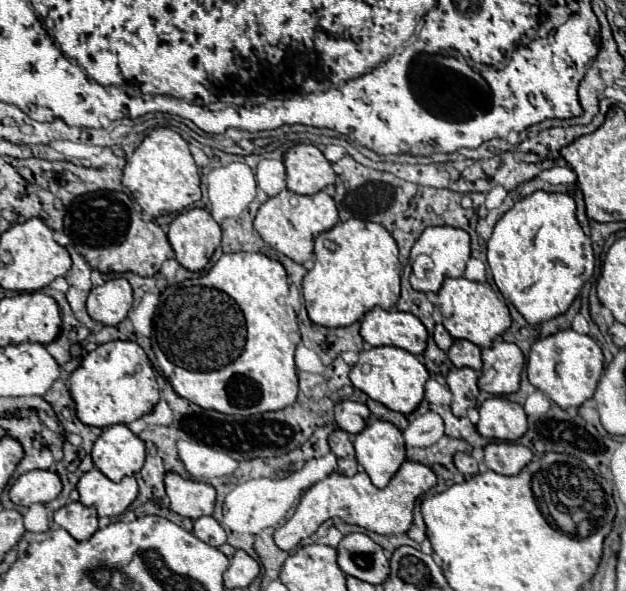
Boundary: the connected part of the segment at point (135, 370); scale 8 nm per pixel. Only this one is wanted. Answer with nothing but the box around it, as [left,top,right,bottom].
[70,340,160,428]

